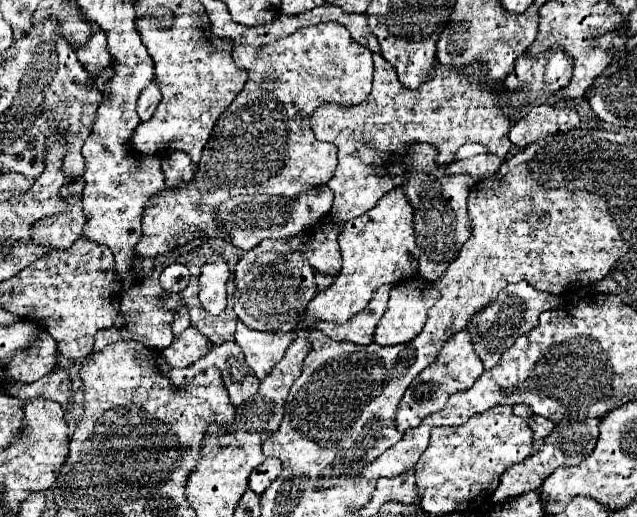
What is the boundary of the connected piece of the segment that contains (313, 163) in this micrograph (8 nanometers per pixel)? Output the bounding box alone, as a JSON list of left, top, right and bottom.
[136,22,372,256]

